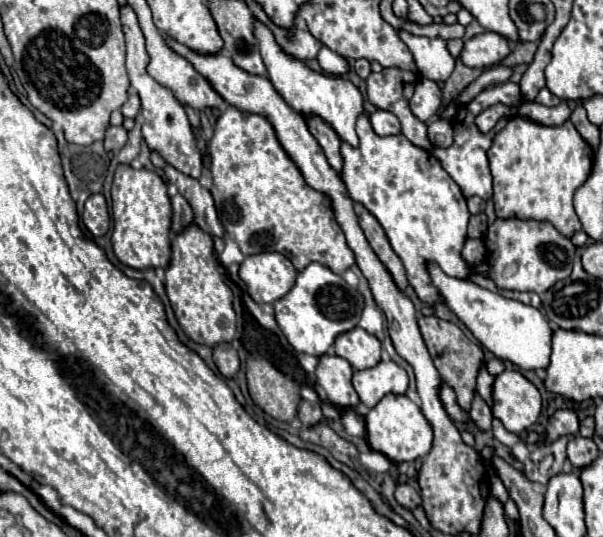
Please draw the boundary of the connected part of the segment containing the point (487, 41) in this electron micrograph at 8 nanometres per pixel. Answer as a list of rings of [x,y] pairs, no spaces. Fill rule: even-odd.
[[[482,32],[464,42],[460,60],[468,68],[490,68],[510,54],[508,40],[496,32]]]

